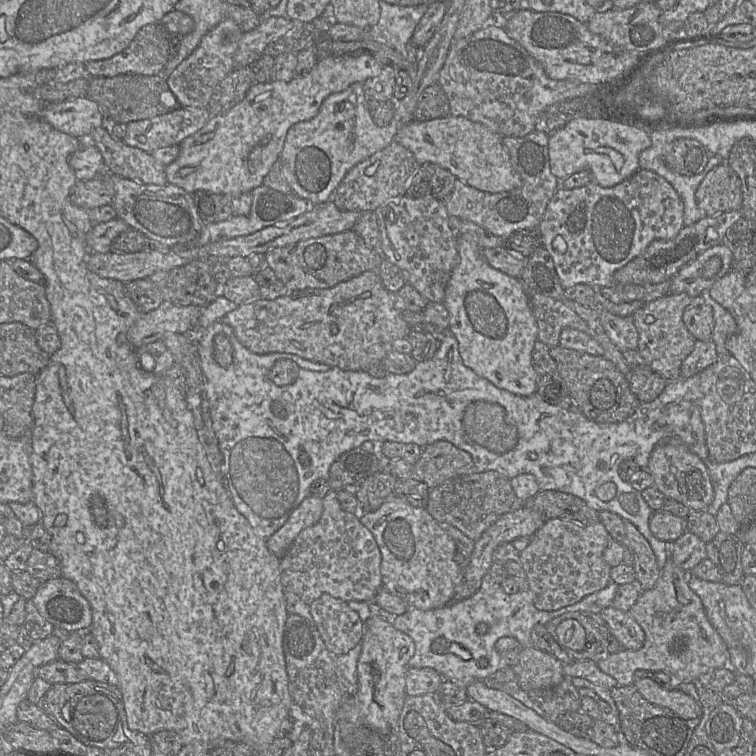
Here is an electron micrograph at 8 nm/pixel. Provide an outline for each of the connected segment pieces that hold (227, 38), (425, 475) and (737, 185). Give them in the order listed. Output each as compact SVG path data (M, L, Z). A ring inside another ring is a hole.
M226 17L205 34L198 47L166 77L170 90L182 106L207 108L214 88L234 69L233 57L243 34L239 25Z
M439 440L422 448L412 477L431 489L449 479L473 473L474 463L468 452L448 441Z
M723 162L707 173L695 193L698 207L706 216L740 210L741 183L738 175Z

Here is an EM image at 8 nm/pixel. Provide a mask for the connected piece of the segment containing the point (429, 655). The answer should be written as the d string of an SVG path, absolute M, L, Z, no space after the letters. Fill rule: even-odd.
M489 572L483 577L480 588L469 598L436 609L421 610L410 608L406 613L398 616L387 616L391 624L399 631L407 634L415 644L415 653L410 659L408 666L412 668L432 668L439 672L444 680L450 680L461 688L466 688L474 680L483 680L484 678L494 675L498 670L505 670L508 666L500 657L496 650L496 642L502 637L514 637L520 644L521 648L531 647L531 631L534 626L545 625L550 620L568 613L581 612L587 615L590 612L600 613L602 609L612 605L613 599L619 585L610 581L609 584L600 591L584 597L579 602L563 607L554 611L538 610L532 599L530 590L519 591L515 594L507 594L503 591L501 584L496 583ZM479 623L485 623L488 630L485 634L480 635L476 631Z

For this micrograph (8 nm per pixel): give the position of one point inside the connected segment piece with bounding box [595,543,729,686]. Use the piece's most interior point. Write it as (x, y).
(680, 641)

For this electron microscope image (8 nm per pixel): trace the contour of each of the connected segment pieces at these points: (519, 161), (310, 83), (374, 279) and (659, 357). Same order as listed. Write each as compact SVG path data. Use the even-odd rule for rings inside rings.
M542 128L523 137L503 137L502 143L513 168L521 177L521 187L509 192L488 193L457 179L453 193L445 205L450 216L471 221L506 240L516 231L538 228L547 204L561 186L561 182L551 172L548 154L549 135Z
M370 54L326 57L319 59L314 68L303 77L294 77L288 82L278 80L268 83L255 82L240 103L226 114L211 117L203 128L179 144L178 157L165 167L168 183L184 189L189 194L198 190L226 194L231 197L251 193L253 189L263 185L272 166L280 159L291 126L313 119L318 114L322 103L331 94L342 92L354 83L364 83L367 79L380 75L383 67Z
M366 271L331 288L290 290L274 300L245 302L220 321L229 325L240 343L253 353L290 353L342 370L367 371L372 363L384 360L395 340L407 338L412 332L395 306L394 295L385 289L378 271Z
M686 293L667 294L646 304L633 315L639 334L637 351L645 360L646 366L667 381L681 378L681 364L694 349L696 339L683 321L684 310L692 299Z

